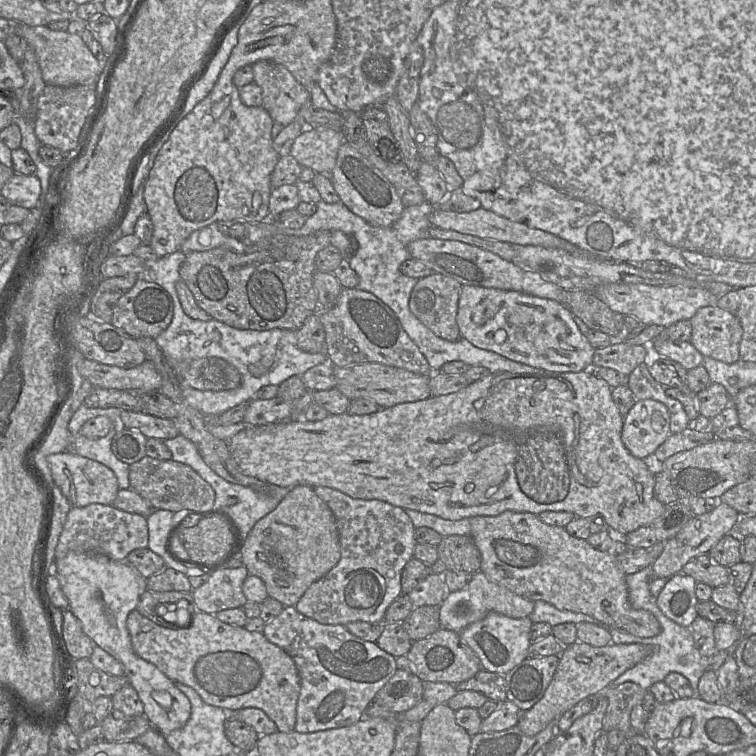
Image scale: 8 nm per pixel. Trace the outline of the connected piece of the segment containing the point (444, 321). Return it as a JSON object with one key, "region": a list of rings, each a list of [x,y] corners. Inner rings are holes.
{"region":[[[439,273],[420,278],[411,292],[409,309],[436,336],[458,341],[461,334],[457,311],[462,287],[458,281]]]}

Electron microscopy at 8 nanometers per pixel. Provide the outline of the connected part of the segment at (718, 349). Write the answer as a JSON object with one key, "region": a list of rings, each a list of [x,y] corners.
{"region":[[[719,306],[700,308],[690,319],[691,343],[703,354],[731,364],[740,360],[743,327],[740,320]]]}

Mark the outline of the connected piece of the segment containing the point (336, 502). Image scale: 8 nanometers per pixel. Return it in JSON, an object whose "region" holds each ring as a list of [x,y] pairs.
{"region":[[[318,486],[311,488],[313,488],[317,496],[327,504],[327,506],[330,508],[335,517],[338,529],[338,535],[339,535],[341,558],[337,563],[337,565],[333,567],[325,576],[323,576],[322,578],[320,578],[319,580],[310,585],[310,587],[306,590],[306,592],[303,594],[303,596],[295,605],[296,610],[299,613],[309,618],[312,618],[322,624],[332,624],[332,625],[340,624],[345,626],[351,622],[383,623],[387,609],[402,594],[402,588],[401,588],[402,571],[405,565],[408,563],[408,561],[413,558],[414,548],[416,545],[416,540],[415,540],[416,528],[414,527],[412,520],[406,514],[404,509],[397,506],[393,506],[391,504],[388,504],[380,500],[354,499],[339,490],[328,487]]]}

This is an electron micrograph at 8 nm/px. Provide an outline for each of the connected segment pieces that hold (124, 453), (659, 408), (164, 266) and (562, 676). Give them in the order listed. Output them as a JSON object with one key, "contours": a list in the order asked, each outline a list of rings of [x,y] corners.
{"contours":[[[[124,428],[113,437],[111,449],[116,458],[131,465],[146,456],[146,441],[140,430]]],[[[654,399],[638,400],[624,417],[622,442],[636,458],[650,460],[670,435],[670,411]]],[[[178,250],[172,254],[166,255],[162,258],[158,258],[156,261],[151,263],[146,263],[146,272],[144,275],[139,277],[145,277],[149,281],[155,282],[161,287],[163,287],[171,296],[173,301],[173,318],[169,326],[160,333],[156,338],[157,345],[164,352],[167,361],[168,359],[174,359],[178,362],[186,360],[194,360],[205,357],[219,357],[234,367],[242,375],[242,384],[235,389],[225,390],[225,391],[211,391],[211,390],[198,390],[190,386],[182,386],[182,395],[184,400],[193,408],[200,411],[207,418],[207,429],[216,438],[229,441],[235,434],[246,428],[244,422],[239,422],[232,425],[220,425],[214,422],[214,418],[218,415],[224,413],[225,411],[241,404],[244,402],[249,402],[255,398],[255,394],[259,389],[267,385],[277,385],[279,386],[283,381],[292,376],[302,376],[310,368],[328,361],[328,357],[325,352],[320,353],[308,353],[300,350],[297,345],[296,331],[287,329],[272,329],[268,331],[255,331],[255,330],[242,330],[231,327],[223,322],[215,319],[210,319],[209,321],[201,321],[189,317],[183,310],[180,303],[175,285],[180,279],[180,267],[184,262],[186,255]]],[[[576,641],[565,646],[559,656],[559,663],[553,678],[542,698],[528,710],[522,711],[516,726],[527,736],[536,735],[580,700],[592,694],[603,693],[617,677],[650,654],[651,646],[639,643],[594,647]]]]}

